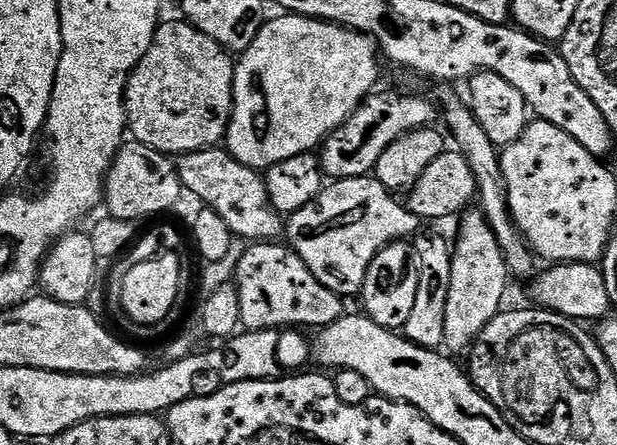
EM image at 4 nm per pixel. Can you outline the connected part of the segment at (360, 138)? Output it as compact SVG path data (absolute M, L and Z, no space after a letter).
M382 91L374 92L372 95L366 97L365 102L359 106L359 108L351 115L349 118L343 122L342 125L338 127L335 132L329 134L328 137L325 138L323 144L319 149L319 160L321 163L321 172L324 174L326 178L336 179L342 181L343 179L347 179L348 177L363 177L369 174L372 174L374 170L376 170L377 164L379 163L379 155L383 155L383 151L387 151L387 147L391 147L391 143L395 143L395 139L399 139L402 137L404 133L410 133L411 131L415 131L416 129L428 129L430 126L434 124L433 120L438 120L439 117L439 109L432 105L431 102L428 101L425 97L400 97L397 93L381 93Z

